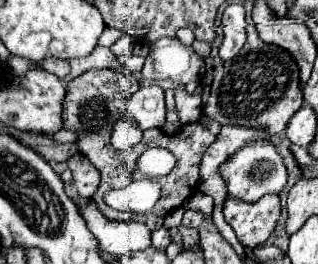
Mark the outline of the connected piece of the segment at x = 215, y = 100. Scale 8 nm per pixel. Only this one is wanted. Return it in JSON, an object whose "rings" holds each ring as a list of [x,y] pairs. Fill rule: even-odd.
{"rings":[[[252,22],[246,32],[248,40],[244,48],[228,62],[218,56],[218,48],[214,50],[212,44],[212,54],[206,58],[206,72],[202,76],[202,108],[222,126],[262,126],[268,134],[278,134],[302,106],[298,64],[290,58],[290,54],[286,54],[286,50],[278,50],[278,46],[262,42]]]}

